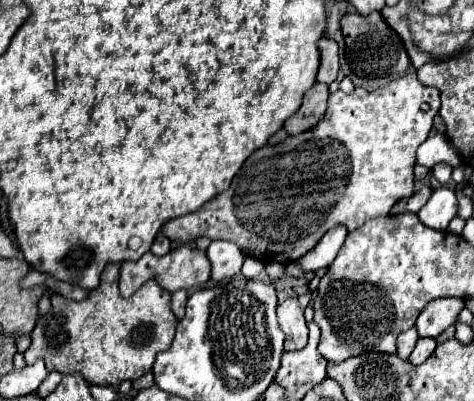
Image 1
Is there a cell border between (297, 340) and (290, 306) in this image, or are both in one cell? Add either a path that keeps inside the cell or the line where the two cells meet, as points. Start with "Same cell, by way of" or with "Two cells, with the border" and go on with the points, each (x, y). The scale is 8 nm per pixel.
Same cell, by way of (292, 323)

